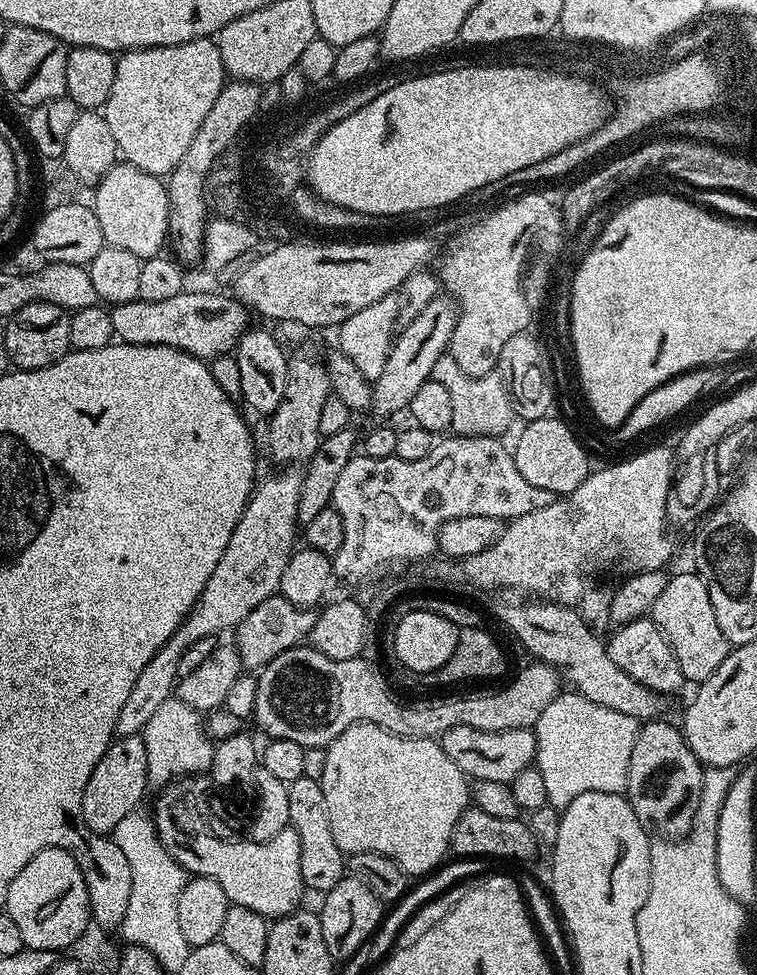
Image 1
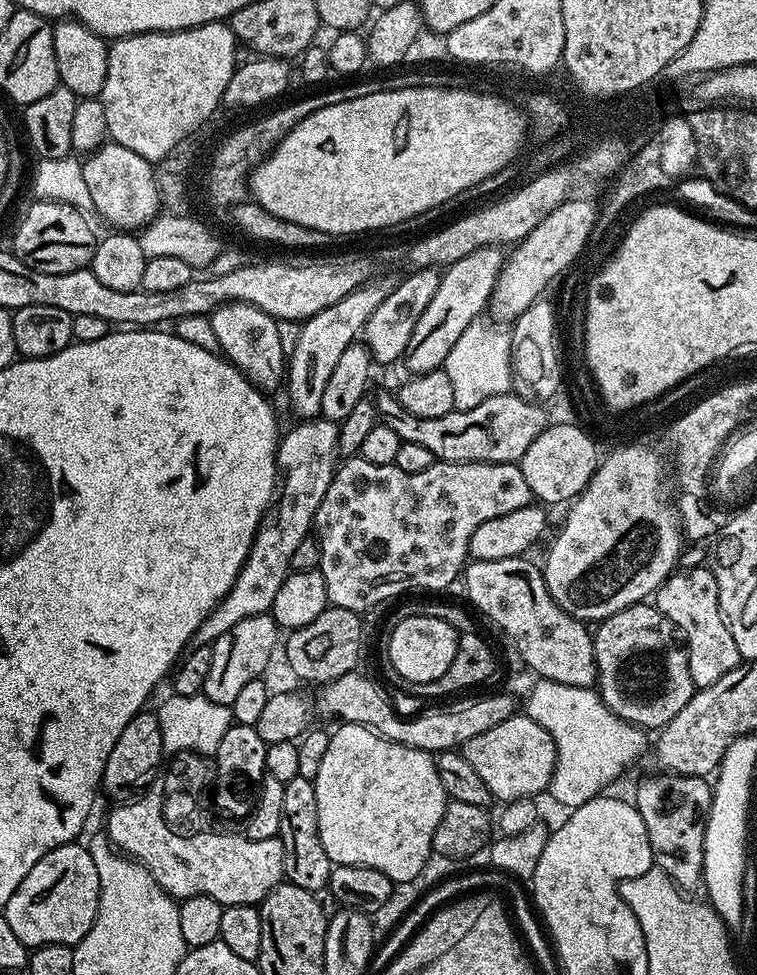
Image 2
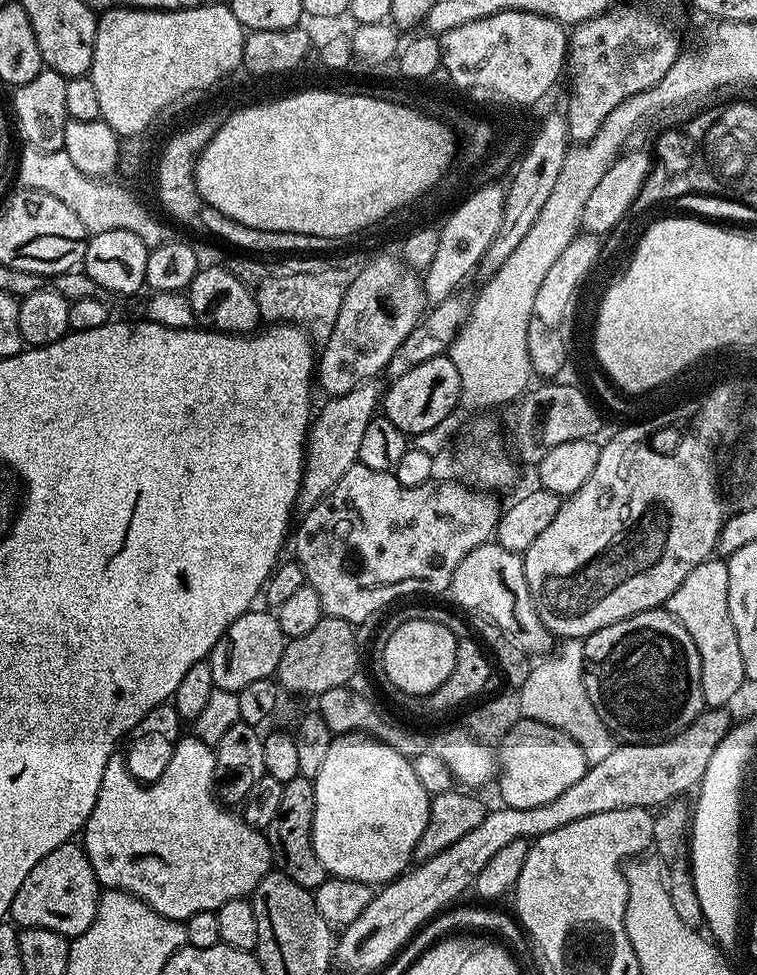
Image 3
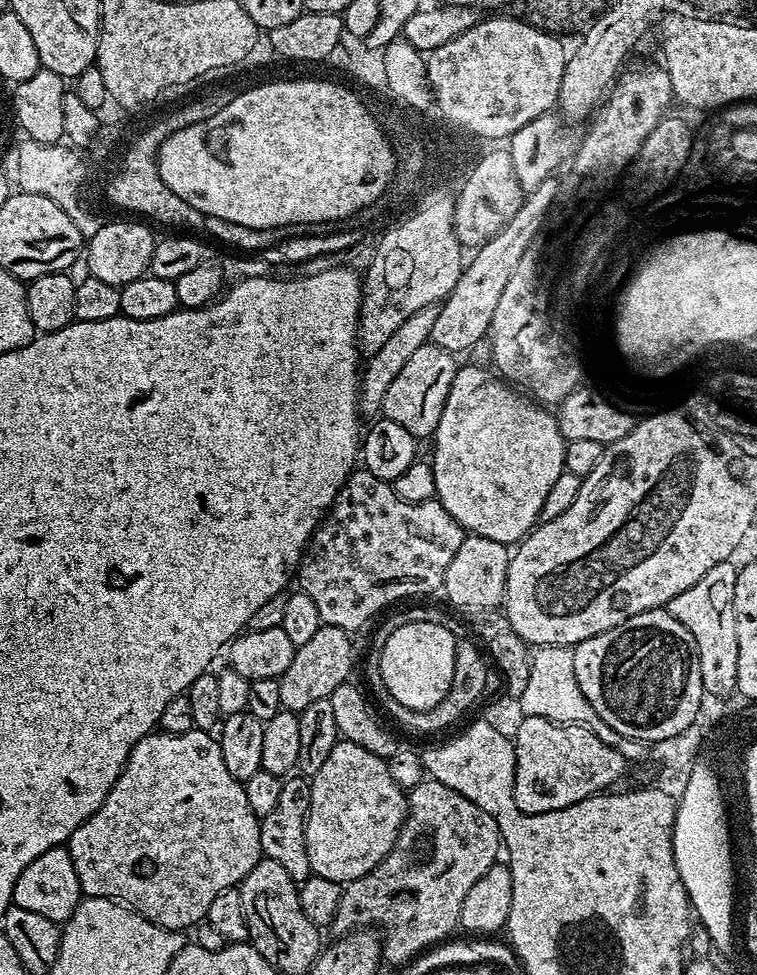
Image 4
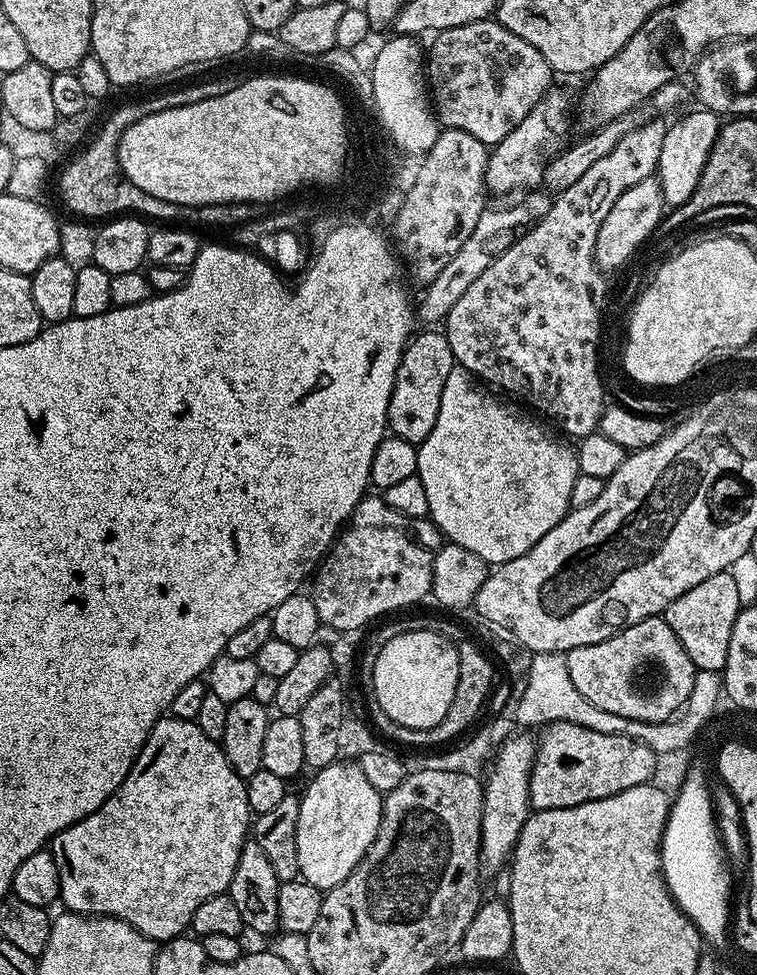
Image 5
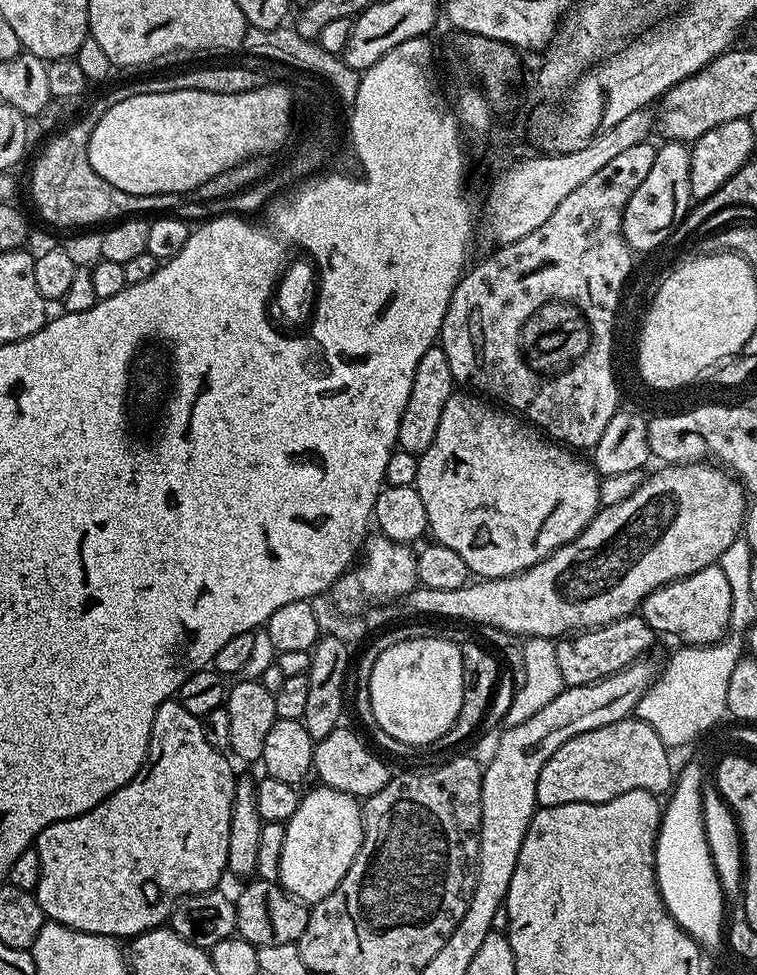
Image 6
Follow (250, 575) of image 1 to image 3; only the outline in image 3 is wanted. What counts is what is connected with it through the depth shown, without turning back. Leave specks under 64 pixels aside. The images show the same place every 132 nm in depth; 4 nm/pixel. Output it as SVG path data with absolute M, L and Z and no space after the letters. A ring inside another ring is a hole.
M376 382L362 384L350 390L350 394L342 394L325 399L313 415L308 430L306 451L304 453L304 473L300 483L300 493L296 499L296 508L301 513L309 512L322 498L328 495L338 478L350 470L350 466L360 458L362 433L370 426L372 417L377 415L378 405L382 400L382 388Z

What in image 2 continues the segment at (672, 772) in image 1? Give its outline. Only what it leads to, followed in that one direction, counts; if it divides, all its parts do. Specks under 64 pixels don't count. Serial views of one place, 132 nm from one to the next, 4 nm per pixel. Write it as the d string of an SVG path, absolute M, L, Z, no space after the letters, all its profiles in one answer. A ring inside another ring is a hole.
M665 771L656 775L660 776L648 776L637 786L634 803L642 822L646 822L655 867L669 876L681 892L692 894L704 878L704 839L713 785L702 776L673 776Z

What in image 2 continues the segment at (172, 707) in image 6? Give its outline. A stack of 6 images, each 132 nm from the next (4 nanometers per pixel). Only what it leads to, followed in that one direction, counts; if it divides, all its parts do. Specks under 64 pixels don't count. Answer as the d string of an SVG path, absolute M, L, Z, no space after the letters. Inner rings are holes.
M194 752L173 755L163 765L156 779L148 785L141 800L133 804L120 802L108 816L106 831L113 848L142 865L147 872L177 901L191 896L209 896L222 905L255 904L269 896L284 880L284 851L279 838L252 840L249 836L232 832L211 832L196 828L196 791L200 788L200 767L205 757Z

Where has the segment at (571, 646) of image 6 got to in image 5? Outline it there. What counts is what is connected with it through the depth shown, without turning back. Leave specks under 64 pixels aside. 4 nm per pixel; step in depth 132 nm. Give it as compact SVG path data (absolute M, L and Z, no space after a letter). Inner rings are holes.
M663 615L623 628L602 642L570 650L566 666L570 666L570 679L586 702L638 722L662 722L677 715L688 703L698 671Z

